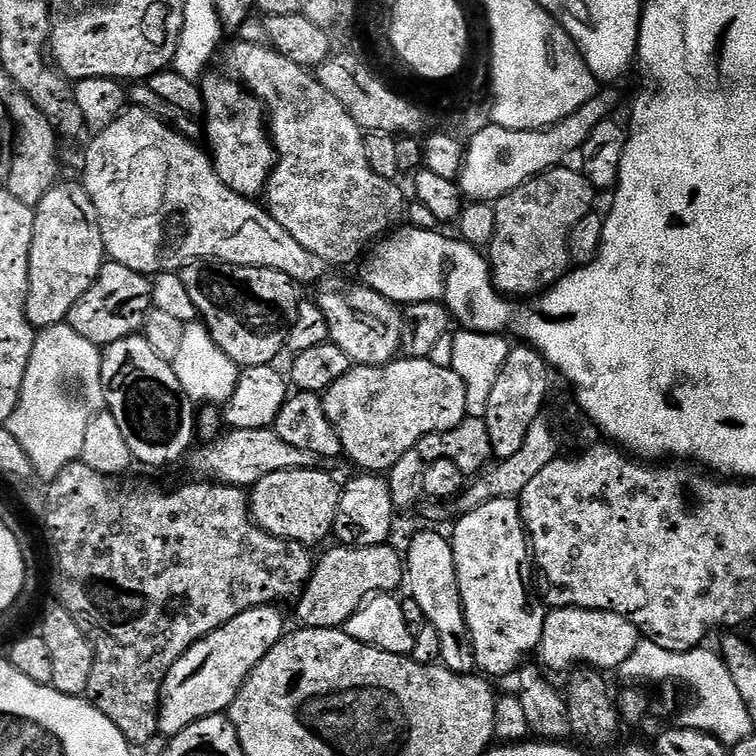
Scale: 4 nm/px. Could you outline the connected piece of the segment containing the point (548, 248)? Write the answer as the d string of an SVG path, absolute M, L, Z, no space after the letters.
M561 166L547 168L530 179L524 180L522 186L506 193L501 200L495 201L496 229L494 238L488 243L486 259L492 269L492 283L496 289L508 298L531 298L556 285L570 271L568 258L568 235L588 212L593 211L592 204L598 196L597 189L584 177L583 171L575 167Z

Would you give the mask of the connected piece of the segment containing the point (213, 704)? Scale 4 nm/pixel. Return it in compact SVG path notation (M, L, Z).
M263 604L230 618L230 622L209 636L197 640L178 662L174 662L174 666L170 666L160 691L159 735L171 738L202 718L227 713L254 666L258 666L286 634L284 616L278 609Z

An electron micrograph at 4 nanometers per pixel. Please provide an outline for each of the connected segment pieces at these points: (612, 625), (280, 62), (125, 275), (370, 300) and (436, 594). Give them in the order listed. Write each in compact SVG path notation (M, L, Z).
M553 608L544 617L544 629L538 649L538 656L544 659L545 669L553 668L561 674L577 666L587 666L601 670L619 670L622 662L630 656L641 642L639 630L626 618L622 618L613 612L595 612L585 608Z
M240 40L232 44L223 53L224 64L227 75L233 80L240 81L241 85L252 95L259 98L264 103L267 112L266 120L269 133L272 137L272 146L276 149L276 164L272 168L272 176L268 179L268 187L266 189L266 207L272 213L273 218L278 222L278 226L282 226L282 230L286 230L286 234L290 234L290 238L294 238L302 246L306 246L306 250L310 250L310 254L318 254L318 258L322 258L325 265L332 264L352 264L361 259L365 255L366 249L373 242L379 241L389 230L397 227L398 221L401 219L402 213L406 208L406 199L400 193L399 183L384 180L378 174L374 174L374 170L370 170L370 161L366 159L366 146L364 145L364 137L366 135L363 128L358 126L358 122L354 122L354 118L350 118L350 114L346 114L346 106L342 106L342 102L338 102L338 98L334 98L334 94L330 94L330 90L326 90L316 80L315 75L309 69L298 66L298 62L290 62L290 58L282 58L282 54L278 54L270 46L264 44L251 44L245 40Z
M105 262L100 277L74 302L66 323L86 342L107 346L127 336L143 333L144 323L152 306L152 280L145 273L135 272L121 264Z
M367 286L348 288L345 292L324 292L318 297L322 314L328 323L331 343L342 346L353 365L378 366L390 364L401 355L401 309L382 294Z
M420 532L409 542L406 551L406 588L412 591L409 592L410 599L422 606L425 621L438 632L439 663L451 672L469 675L474 668L472 639L468 637L464 607L460 601L452 541L445 533L443 536L440 532Z

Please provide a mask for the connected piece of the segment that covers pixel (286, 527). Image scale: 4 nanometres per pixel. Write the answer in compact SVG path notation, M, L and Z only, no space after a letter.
M319 467L295 468L294 470L278 470L274 474L266 474L250 489L250 511L252 519L262 530L266 530L279 540L293 540L305 546L320 544L333 535L334 518L338 514L338 498L341 485L328 472L320 472Z

